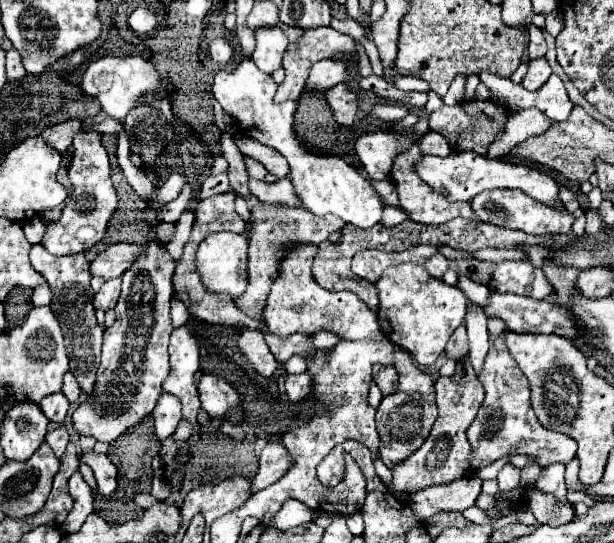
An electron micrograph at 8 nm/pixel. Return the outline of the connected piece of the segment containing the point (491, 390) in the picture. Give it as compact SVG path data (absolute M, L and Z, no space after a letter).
M498 336L490 344L490 352L478 380L482 382L486 390L486 398L476 420L466 430L466 436L472 444L472 472L478 472L480 468L492 464L494 460L500 460L512 454L524 454L524 456L536 458L542 466L550 466L556 462L568 464L576 456L576 442L572 438L568 438L566 434L548 430L538 422L530 406L528 378L522 374L522 370L518 370L514 358L510 358L504 336Z

